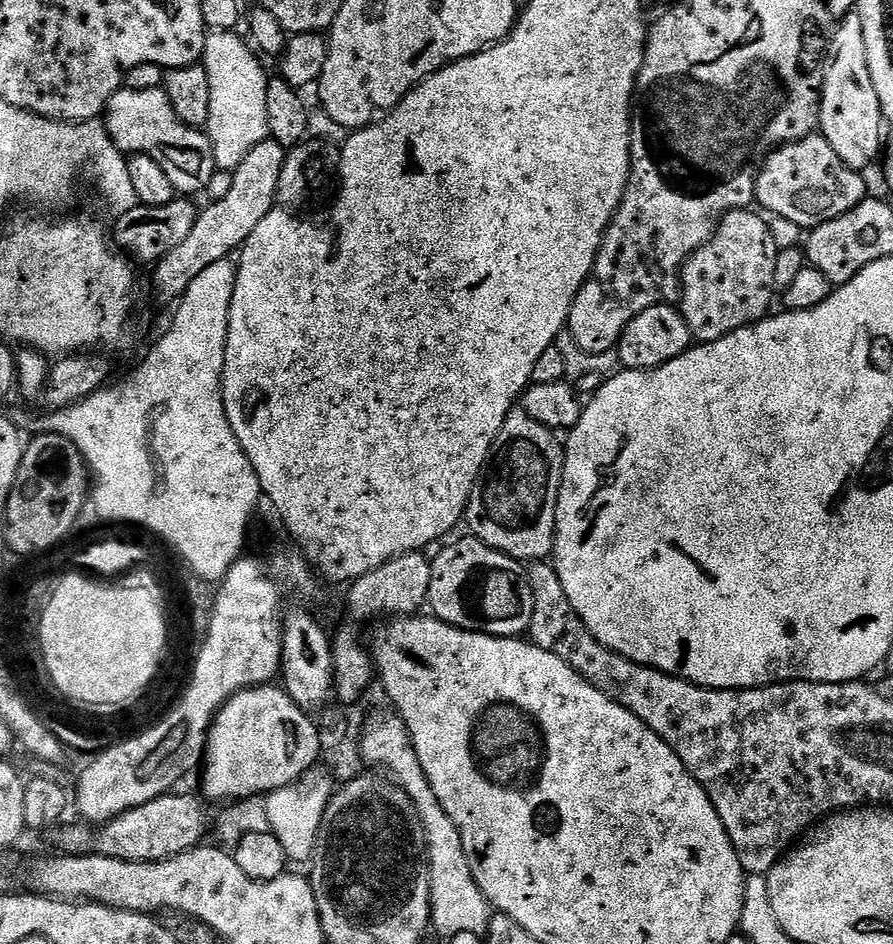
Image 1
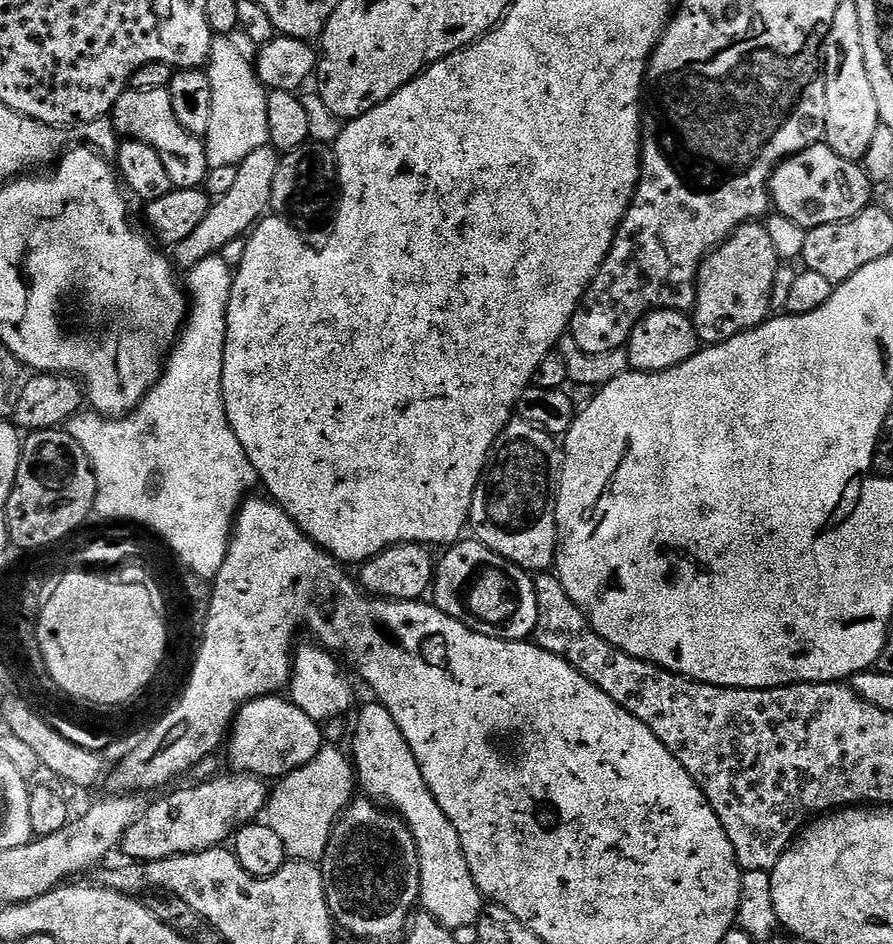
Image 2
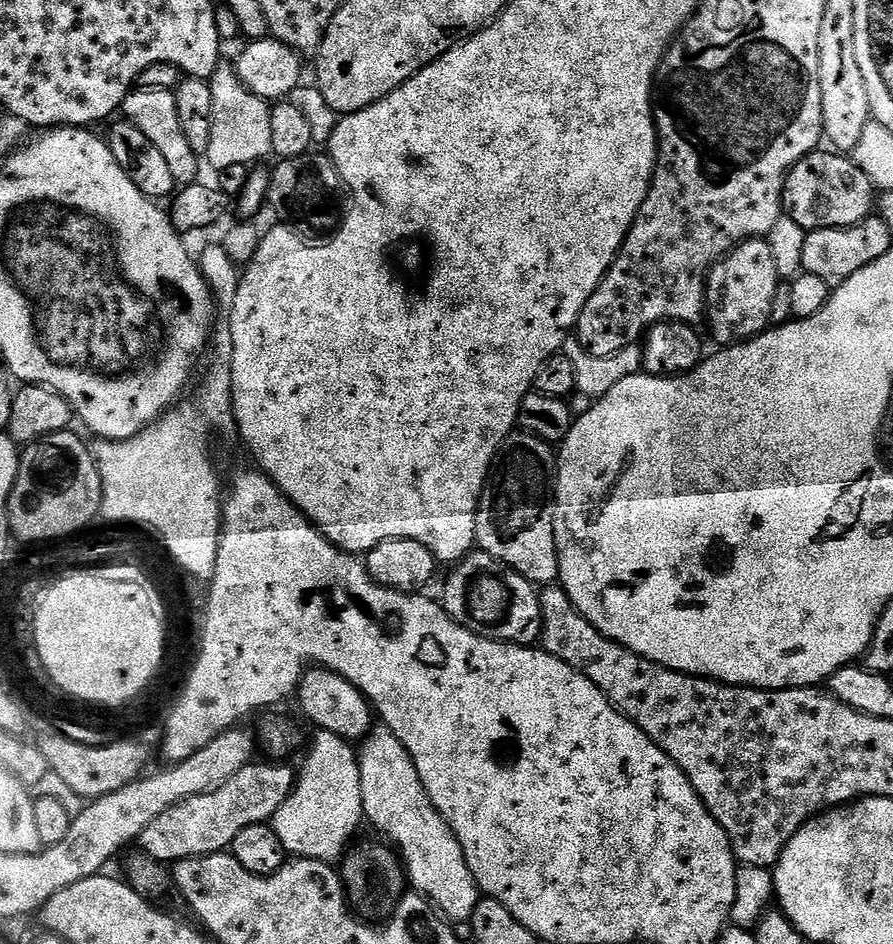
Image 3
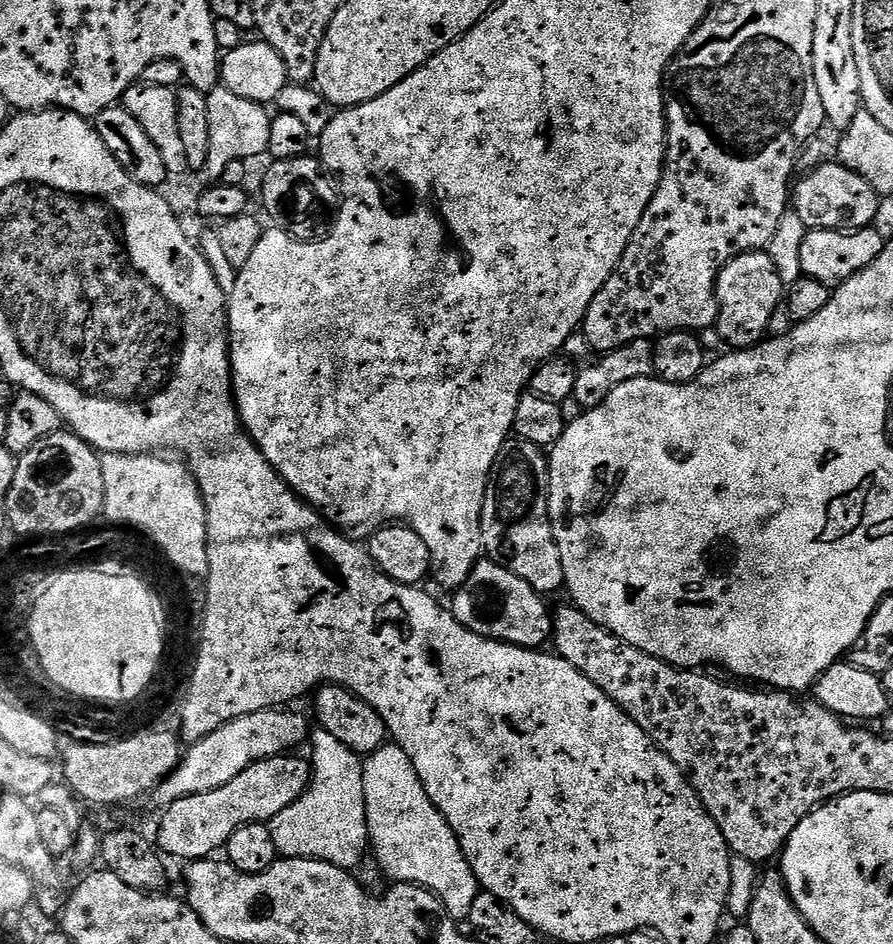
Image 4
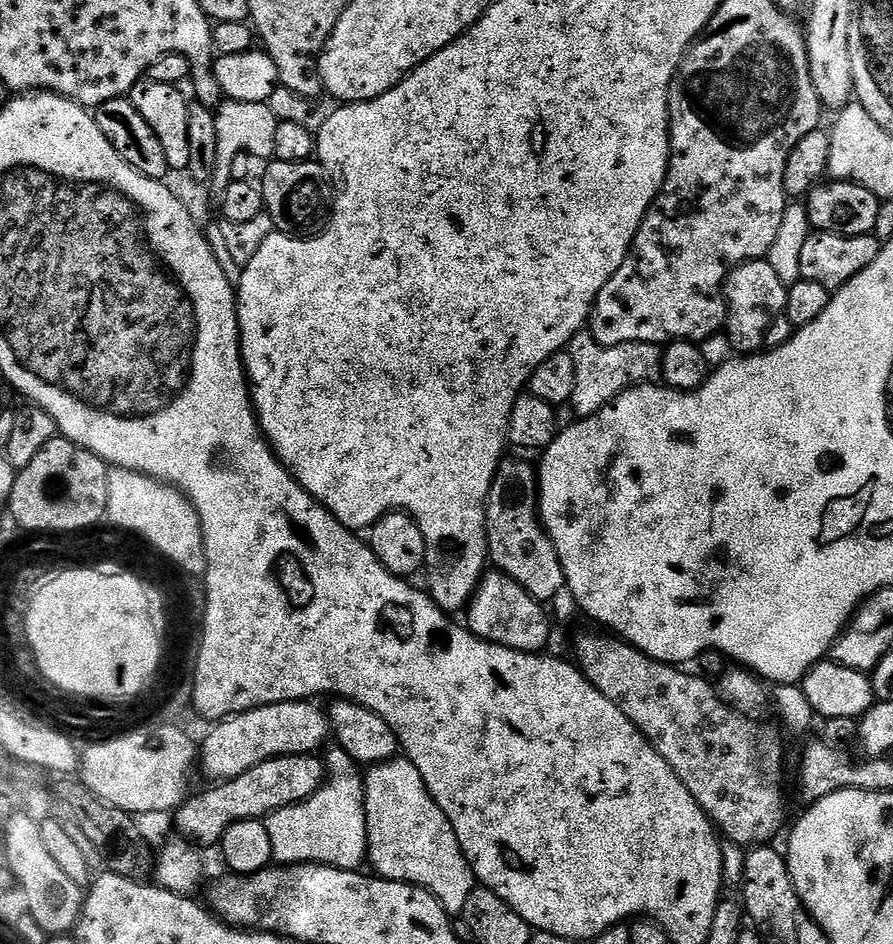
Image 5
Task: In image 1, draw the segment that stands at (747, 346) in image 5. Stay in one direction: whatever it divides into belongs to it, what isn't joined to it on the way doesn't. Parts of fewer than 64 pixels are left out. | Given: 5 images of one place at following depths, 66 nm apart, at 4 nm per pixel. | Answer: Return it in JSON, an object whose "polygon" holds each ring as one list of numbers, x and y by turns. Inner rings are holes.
{"polygon":[[741,210,727,212,720,219,716,232,698,251,693,252,680,271,680,298,678,307,686,318,686,326,690,326,693,341,709,344,718,338,726,338,734,330,754,324,769,315,772,304,772,292,776,288,774,282,774,262,777,247,768,229,769,221,763,215,755,216,755,211]]}

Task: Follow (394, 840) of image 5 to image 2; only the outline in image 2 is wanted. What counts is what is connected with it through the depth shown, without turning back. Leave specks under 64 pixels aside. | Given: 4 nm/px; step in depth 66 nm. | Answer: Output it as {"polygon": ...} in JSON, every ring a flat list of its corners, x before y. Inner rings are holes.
{"polygon":[[379,702,371,703,360,712,350,747,350,759,359,787,362,792,364,788,363,795,373,802,388,799,393,804,389,805,403,816,414,834,420,859,420,904,423,911,430,913,443,928,471,928,486,907,486,900,470,874,470,866,466,866,462,842,458,842,458,830,454,830,450,818,442,814,442,806,438,806,434,794,430,794,430,786,426,786,426,778,422,778,422,770,390,710]]}

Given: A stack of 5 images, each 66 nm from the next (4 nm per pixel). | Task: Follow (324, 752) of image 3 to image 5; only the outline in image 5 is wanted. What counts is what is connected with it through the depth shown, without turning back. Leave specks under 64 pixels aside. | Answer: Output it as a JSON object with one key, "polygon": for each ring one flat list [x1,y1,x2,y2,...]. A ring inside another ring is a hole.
{"polygon":[[332,746,327,752,326,768,330,775,324,785,309,800,286,806,267,817,272,859,277,865,329,864,332,868,356,870,361,867,360,863,365,863,368,823,364,805,364,776,356,761,343,748]]}

